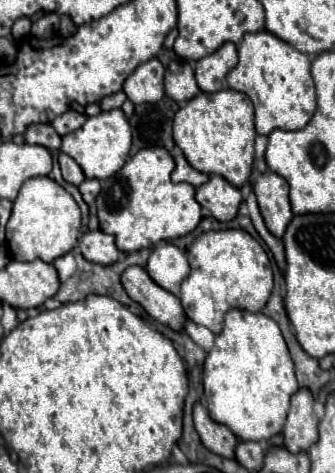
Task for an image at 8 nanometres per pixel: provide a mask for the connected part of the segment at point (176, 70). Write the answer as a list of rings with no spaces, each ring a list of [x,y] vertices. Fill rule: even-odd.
[[[171,61],[167,71],[165,71],[165,93],[177,101],[189,101],[199,93],[193,69],[187,61]]]

